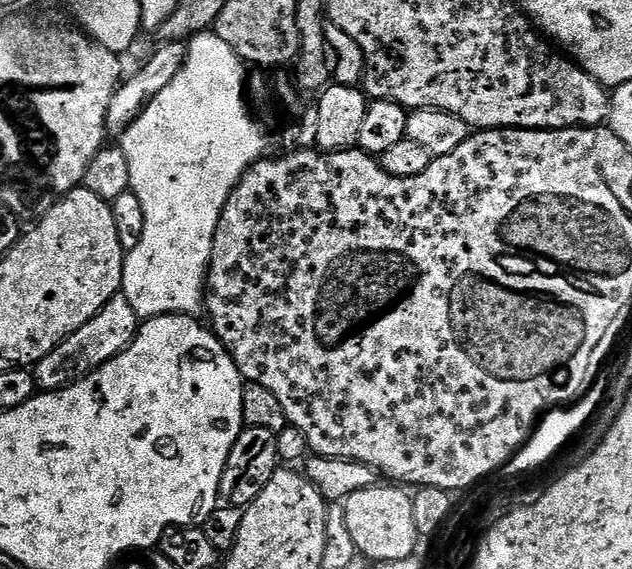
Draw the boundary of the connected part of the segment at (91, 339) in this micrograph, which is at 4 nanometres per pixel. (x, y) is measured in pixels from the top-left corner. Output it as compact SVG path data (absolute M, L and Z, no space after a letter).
M120 294L114 296L98 311L96 318L84 322L80 330L64 337L51 352L40 358L38 364L33 365L35 385L43 392L55 392L95 372L100 365L120 354L133 342L139 323L140 317L136 310L132 310L132 306L128 306L128 298Z

